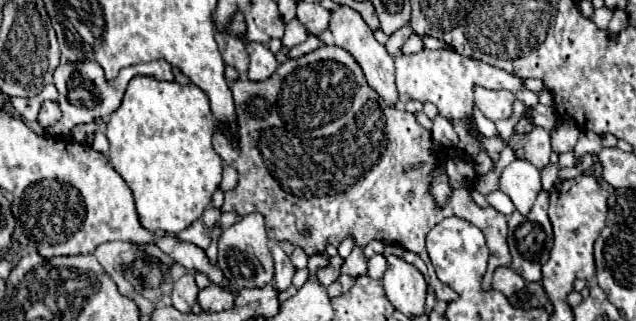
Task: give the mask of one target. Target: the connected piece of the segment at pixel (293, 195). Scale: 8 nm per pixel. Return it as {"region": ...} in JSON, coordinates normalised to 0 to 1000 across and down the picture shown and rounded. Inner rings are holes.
{"region":[[[505,143],[498,150],[495,162],[486,162],[473,181],[451,181],[445,199],[439,199],[439,212],[432,218],[432,231],[420,249],[410,249],[410,255],[398,255],[398,249],[369,249],[363,262],[363,287],[366,287],[366,312],[369,312],[369,349],[373,349],[373,374],[366,386],[360,386],[357,399],[341,399],[338,405],[338,424],[335,424],[335,461],[341,467],[341,480],[363,517],[373,530],[376,542],[376,561],[373,561],[373,579],[360,598],[354,598],[354,629],[347,642],[347,660],[373,660],[379,673],[388,673],[395,660],[407,660],[417,673],[417,698],[420,698],[420,729],[426,748],[454,748],[461,754],[464,766],[476,773],[480,791],[508,791],[511,785],[511,760],[524,760],[524,766],[533,766],[533,754],[539,741],[555,741],[561,766],[574,773],[583,748],[599,748],[605,760],[627,760],[631,773],[637,779],[646,779],[646,785],[656,785],[662,798],[662,810],[671,822],[675,835],[675,885],[684,910],[684,928],[690,941],[709,941],[709,935],[719,935],[719,910],[709,903],[706,891],[700,891],[687,854],[684,854],[684,835],[671,798],[671,779],[668,779],[668,735],[675,729],[675,717],[690,698],[697,679],[703,673],[719,673],[719,679],[728,679],[741,698],[747,698],[759,729],[763,729],[763,748],[766,748],[766,766],[769,766],[769,810],[766,826],[766,844],[761,857],[759,879],[756,879],[756,897],[759,903],[774,900],[774,863],[775,841],[781,829],[800,829],[803,822],[803,798],[800,798],[800,773],[797,773],[797,679],[781,660],[778,648],[753,648],[744,623],[741,623],[741,592],[744,592],[744,567],[750,555],[750,536],[747,536],[747,517],[744,505],[734,505],[725,480],[715,474],[700,474],[700,467],[684,467],[684,449],[678,436],[678,411],[671,399],[665,399],[653,361],[634,336],[624,336],[624,330],[608,330],[602,318],[602,305],[577,262],[574,237],[571,237],[571,218],[568,206],[558,193],[558,181],[533,150],[533,143]],[[363,424],[373,430],[373,455],[363,442]],[[693,511],[703,536],[703,555],[706,555],[706,579],[709,579],[709,611],[706,623],[697,636],[697,642],[687,642],[684,636],[684,617],[678,604],[678,555],[681,555],[681,523]],[[480,704],[489,710],[486,729],[480,729]]]}

